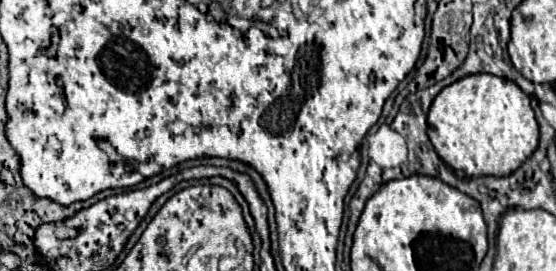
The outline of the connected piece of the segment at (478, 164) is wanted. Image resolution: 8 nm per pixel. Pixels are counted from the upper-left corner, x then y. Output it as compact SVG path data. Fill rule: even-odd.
M472 74L446 86L432 102L428 112L428 138L438 156L456 172L474 176L510 176L538 148L538 122L530 98L512 82L492 74Z

